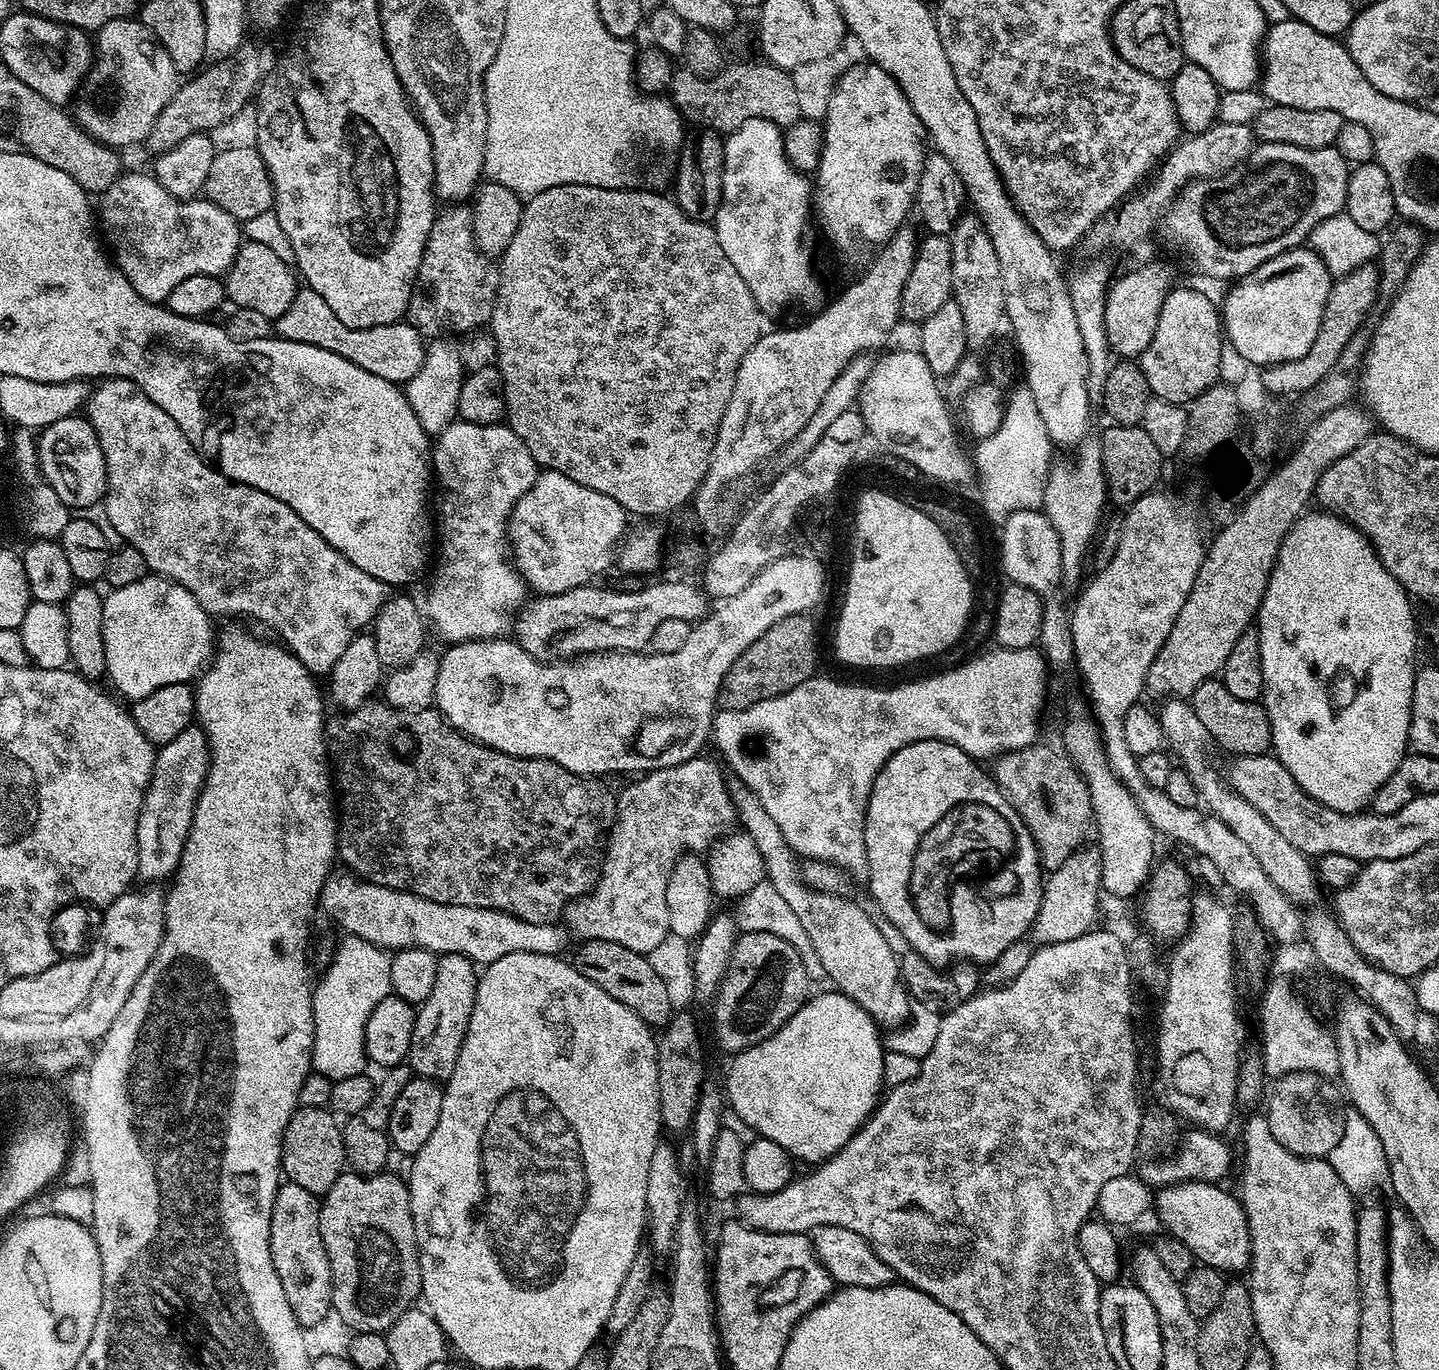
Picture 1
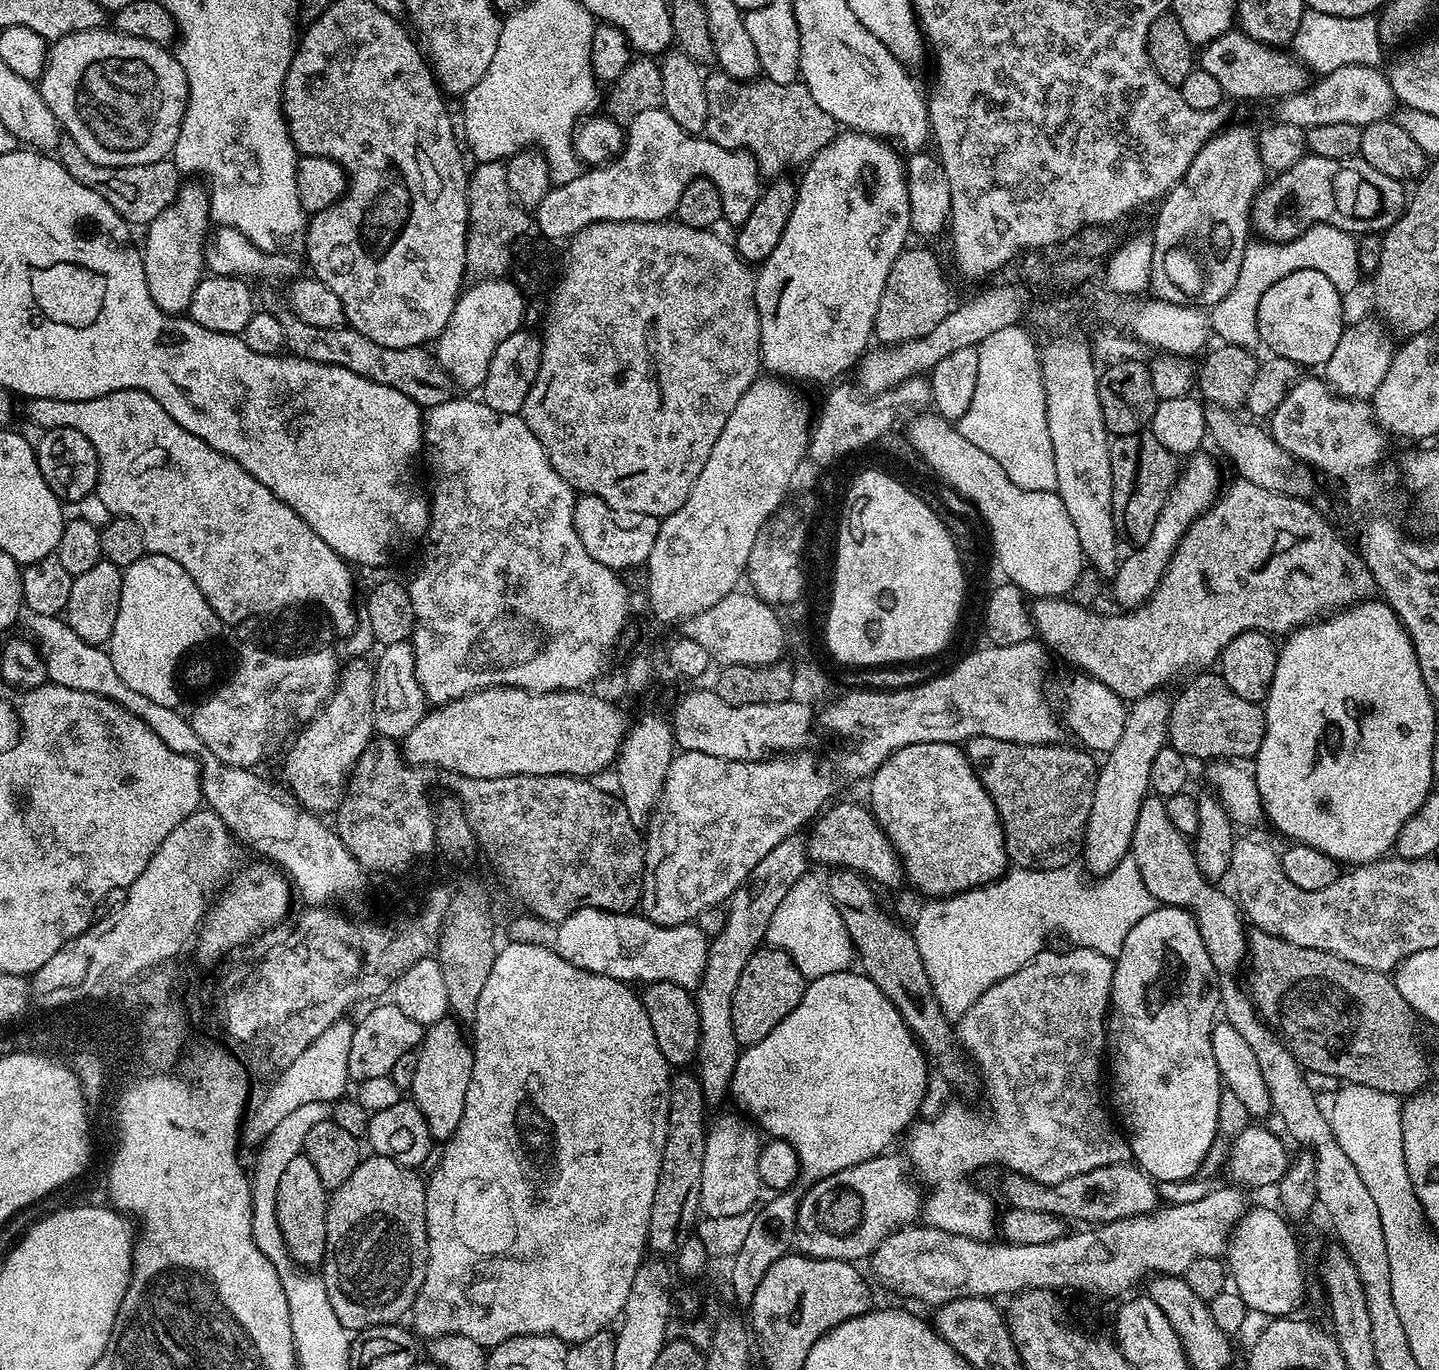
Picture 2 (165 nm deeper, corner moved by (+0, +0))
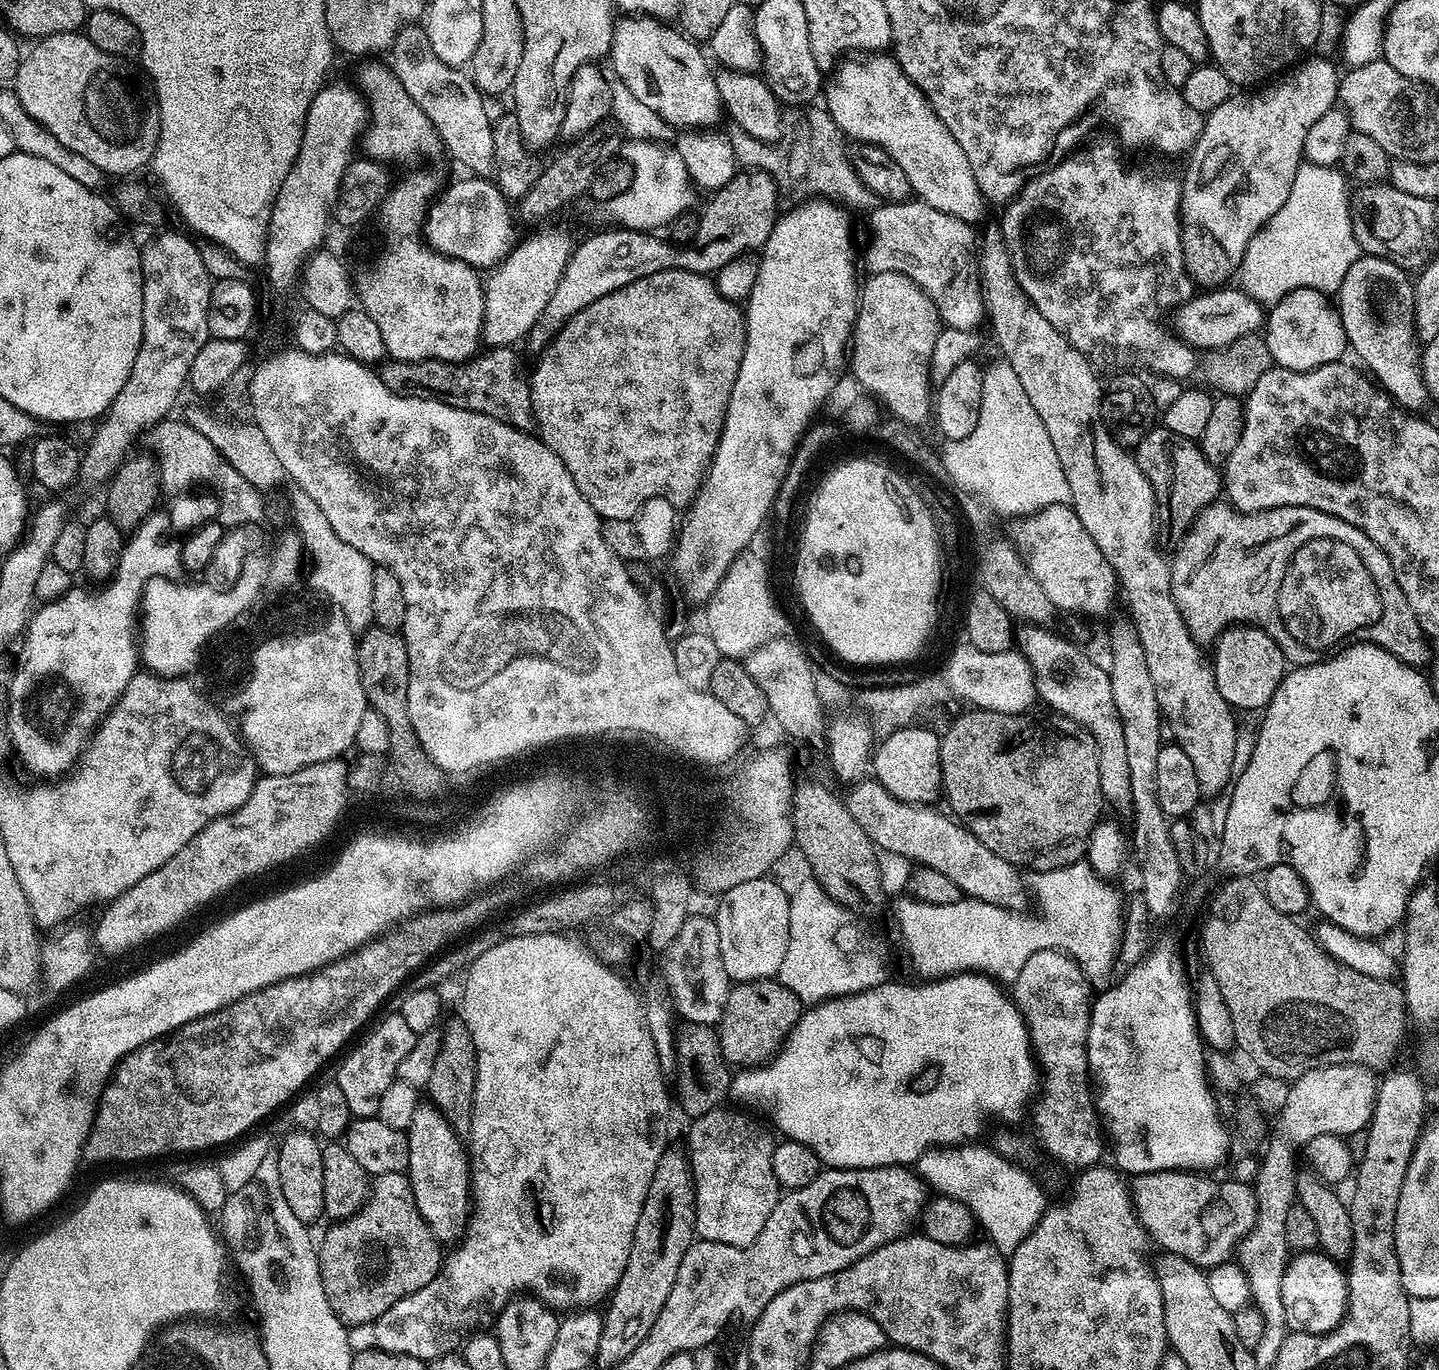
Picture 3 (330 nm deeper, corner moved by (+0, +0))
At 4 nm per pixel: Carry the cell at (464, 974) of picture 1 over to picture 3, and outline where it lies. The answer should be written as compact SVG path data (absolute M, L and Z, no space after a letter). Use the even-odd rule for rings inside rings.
M435 1106L417 1107L412 1127L407 1129L410 1162L406 1169L414 1190L414 1200L428 1228L441 1242L457 1241L470 1215L470 1156L466 1144Z

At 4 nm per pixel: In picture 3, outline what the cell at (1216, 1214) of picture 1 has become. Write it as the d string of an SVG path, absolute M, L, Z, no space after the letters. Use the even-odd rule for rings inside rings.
M1301 1251L1293 1255L1284 1268L1281 1298L1285 1322L1291 1331L1320 1336L1338 1327L1348 1313L1348 1278L1345 1271L1323 1252Z

